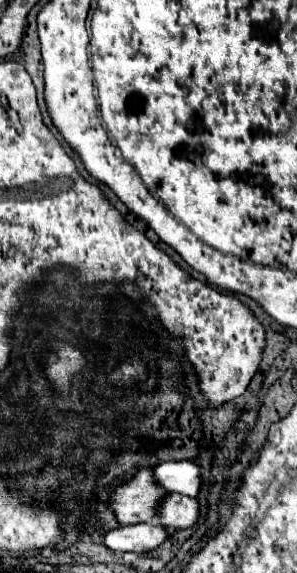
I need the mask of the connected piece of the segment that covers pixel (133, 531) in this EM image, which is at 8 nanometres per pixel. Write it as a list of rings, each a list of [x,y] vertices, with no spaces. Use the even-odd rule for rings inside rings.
[[[131,524],[131,526],[119,526],[115,530],[109,530],[103,536],[103,546],[119,552],[145,554],[161,546],[169,536],[171,534],[163,532],[159,524]]]

